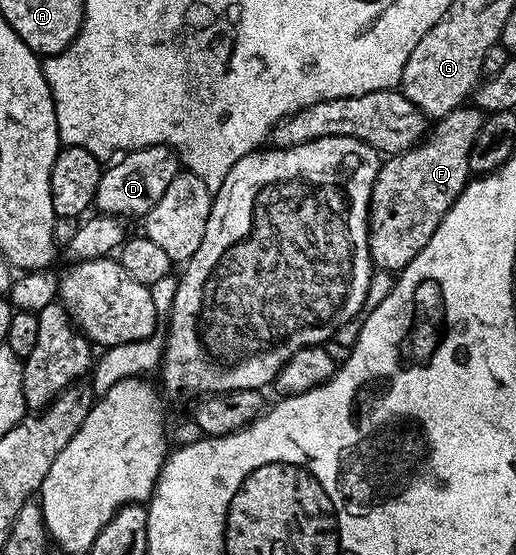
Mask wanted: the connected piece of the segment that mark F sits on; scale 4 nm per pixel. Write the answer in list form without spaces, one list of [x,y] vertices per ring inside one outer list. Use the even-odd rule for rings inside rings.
[[[463,106],[452,110],[448,115],[433,121],[432,127],[418,141],[416,147],[381,161],[370,195],[368,246],[370,260],[375,269],[397,274],[404,266],[408,266],[408,262],[412,262],[412,258],[416,258],[416,254],[420,254],[420,250],[424,250],[424,246],[428,246],[428,238],[436,234],[444,214],[448,214],[455,198],[466,189],[471,179],[470,155],[472,146],[482,129],[483,119],[484,113],[480,108]]]

